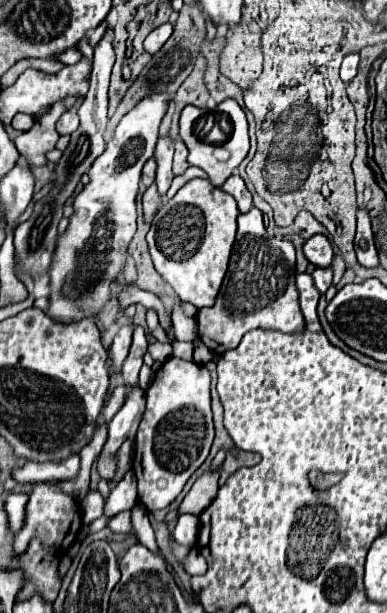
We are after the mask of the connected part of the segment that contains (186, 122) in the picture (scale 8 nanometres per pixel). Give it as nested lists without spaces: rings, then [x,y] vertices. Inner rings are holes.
[[[234,99],[222,101],[214,111],[200,109],[200,107],[194,107],[194,105],[184,107],[184,111],[180,115],[180,139],[188,147],[188,163],[204,169],[208,173],[208,179],[216,187],[220,187],[232,175],[232,171],[248,155],[248,147],[250,147],[248,145],[248,121],[246,121],[246,115],[244,115],[242,107]],[[216,145],[222,145],[222,147],[230,149],[232,157],[226,163],[220,163],[218,159],[214,159],[212,151],[214,151]]]

